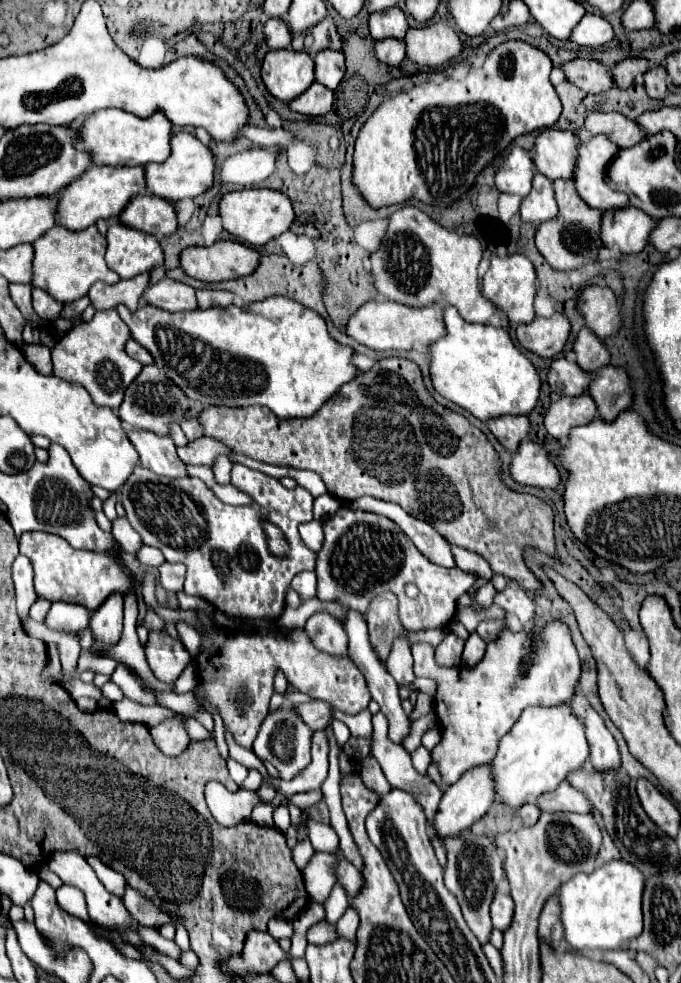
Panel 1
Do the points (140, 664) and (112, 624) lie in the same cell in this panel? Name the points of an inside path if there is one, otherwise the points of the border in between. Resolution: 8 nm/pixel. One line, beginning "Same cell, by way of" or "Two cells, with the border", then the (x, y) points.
Two cells, with the border (94, 654), (103, 651), (105, 647), (116, 645), (116, 642), (120, 639), (124, 619), (123, 593)

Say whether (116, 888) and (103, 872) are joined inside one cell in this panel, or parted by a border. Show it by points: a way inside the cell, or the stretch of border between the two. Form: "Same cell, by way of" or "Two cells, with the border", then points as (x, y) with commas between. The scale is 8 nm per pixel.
Same cell, by way of (111, 880)

